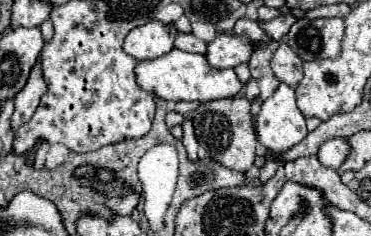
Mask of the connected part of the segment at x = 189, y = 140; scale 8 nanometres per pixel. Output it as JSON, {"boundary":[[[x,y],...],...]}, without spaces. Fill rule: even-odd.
{"boundary":[[[185,119],[183,123],[183,145],[187,149],[187,157],[191,161],[197,161],[197,139],[195,139],[195,133],[193,133],[193,125],[191,125],[191,119]]]}

